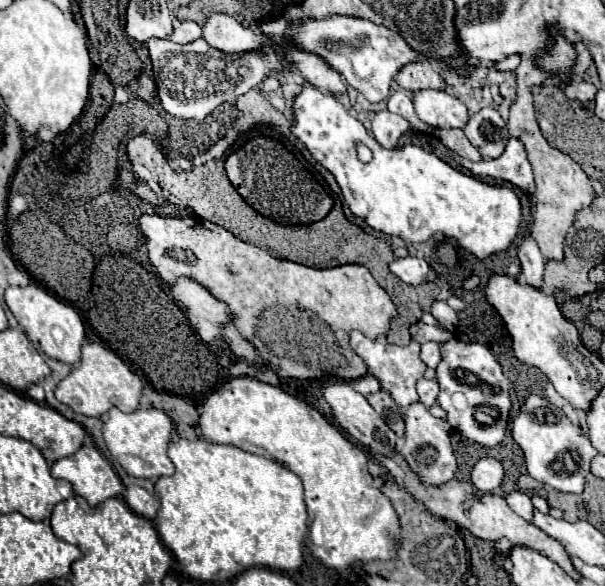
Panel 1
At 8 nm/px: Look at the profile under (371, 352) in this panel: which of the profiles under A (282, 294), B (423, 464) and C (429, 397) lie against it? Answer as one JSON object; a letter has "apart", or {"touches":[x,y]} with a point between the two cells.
{"A":{"touches":[353,348]},"B":{"touches":[411,403]},"C":{"touches":[416,388]}}

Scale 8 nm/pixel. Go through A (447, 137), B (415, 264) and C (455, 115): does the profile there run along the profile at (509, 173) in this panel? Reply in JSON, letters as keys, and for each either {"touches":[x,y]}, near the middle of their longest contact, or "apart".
{"A":{"touches":[467,158]},"B":"apart","C":"apart"}

